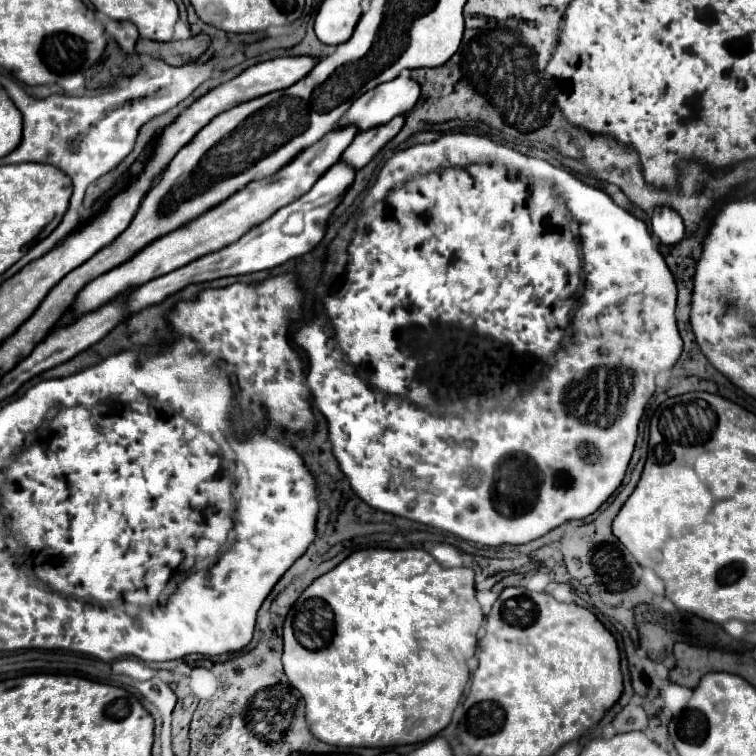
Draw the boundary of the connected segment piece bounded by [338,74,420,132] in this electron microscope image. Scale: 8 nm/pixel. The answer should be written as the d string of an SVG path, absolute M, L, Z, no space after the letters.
M404 76L394 78L394 82L386 82L362 94L362 98L354 100L348 114L338 122L340 128L354 126L358 132L366 132L374 126L382 126L390 122L394 116L408 114L418 102L420 86Z

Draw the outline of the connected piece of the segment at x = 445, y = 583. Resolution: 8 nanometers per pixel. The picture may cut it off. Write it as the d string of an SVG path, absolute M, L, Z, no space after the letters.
M366 548L366 550L356 550L356 552L350 554L344 562L340 562L334 570L330 570L330 572L326 572L324 576L316 578L316 580L300 594L298 602L290 608L290 614L286 616L286 622L284 622L284 656L282 656L284 672L286 672L288 680L290 680L290 684L300 690L300 694L302 694L302 698L304 698L304 702L306 702L306 722L308 722L308 730L310 730L318 740L322 740L322 742L326 742L326 744L332 744L332 746L340 746L340 748L358 748L358 746L364 746L364 748L386 748L386 746L392 746L392 744L414 744L414 742L422 742L422 740L426 740L426 738L438 734L438 732L450 722L452 712L454 712L454 708L456 708L456 704L458 704L458 700L460 700L460 696L462 696L462 692L464 692L464 686L466 686L466 682L468 682L470 672L468 672L466 660L472 658L472 654L474 654L474 650L476 650L476 642L478 642L476 632L478 632L482 620L484 620L484 614L482 614L480 604L478 604L478 600L476 600L476 586L474 586L474 570L472 570L472 568L442 568L428 552L424 552L424 550L420 550L420 548L406 548L406 550Z

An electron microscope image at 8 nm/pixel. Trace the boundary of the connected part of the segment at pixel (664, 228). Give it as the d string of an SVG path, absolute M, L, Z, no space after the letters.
M656 208L652 212L652 232L664 246L676 246L686 236L682 218L670 208Z

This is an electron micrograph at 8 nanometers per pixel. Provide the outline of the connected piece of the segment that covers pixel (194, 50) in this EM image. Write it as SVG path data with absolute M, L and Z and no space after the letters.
M196 34L188 40L172 40L172 42L152 42L140 38L136 42L136 52L138 54L150 54L152 58L164 60L170 66L182 66L186 62L194 62L198 56L206 52L210 46L210 36L208 34Z

